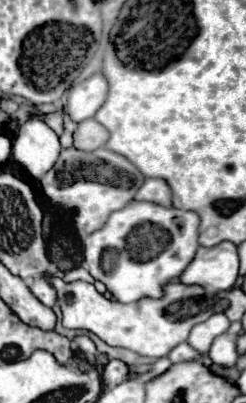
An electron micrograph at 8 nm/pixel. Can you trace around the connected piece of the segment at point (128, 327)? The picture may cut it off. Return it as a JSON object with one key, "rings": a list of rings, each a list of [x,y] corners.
{"rings":[[[60,277],[50,279],[50,283],[58,289],[58,305],[62,309],[62,323],[70,329],[84,329],[98,335],[112,347],[126,347],[134,353],[150,359],[166,357],[172,347],[184,343],[194,325],[206,321],[214,313],[222,313],[228,309],[228,299],[216,297],[216,293],[206,291],[200,285],[184,285],[170,283],[166,287],[164,299],[146,299],[124,305],[120,301],[110,301],[100,295],[94,285],[84,281],[64,283]]]}

